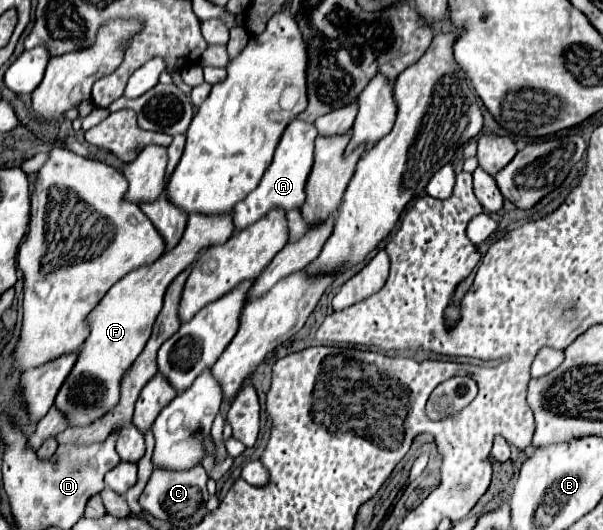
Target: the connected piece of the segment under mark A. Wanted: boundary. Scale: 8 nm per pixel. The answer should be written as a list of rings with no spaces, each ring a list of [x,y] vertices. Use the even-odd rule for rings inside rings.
[[[295,119],[289,123],[287,131],[283,133],[277,149],[275,149],[275,157],[273,163],[269,165],[269,169],[265,171],[261,183],[243,199],[235,205],[235,213],[233,213],[233,221],[237,231],[241,231],[243,227],[255,223],[257,219],[261,219],[267,211],[275,209],[275,207],[283,207],[285,211],[301,207],[305,201],[305,183],[307,177],[311,173],[313,167],[313,141],[317,137],[317,129],[311,123],[305,123],[301,119]]]

